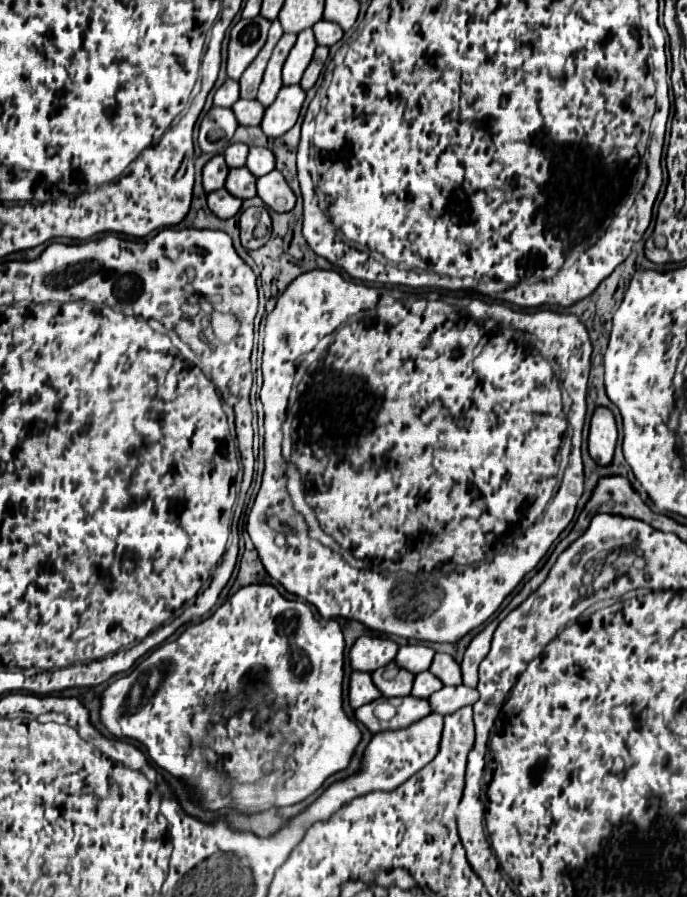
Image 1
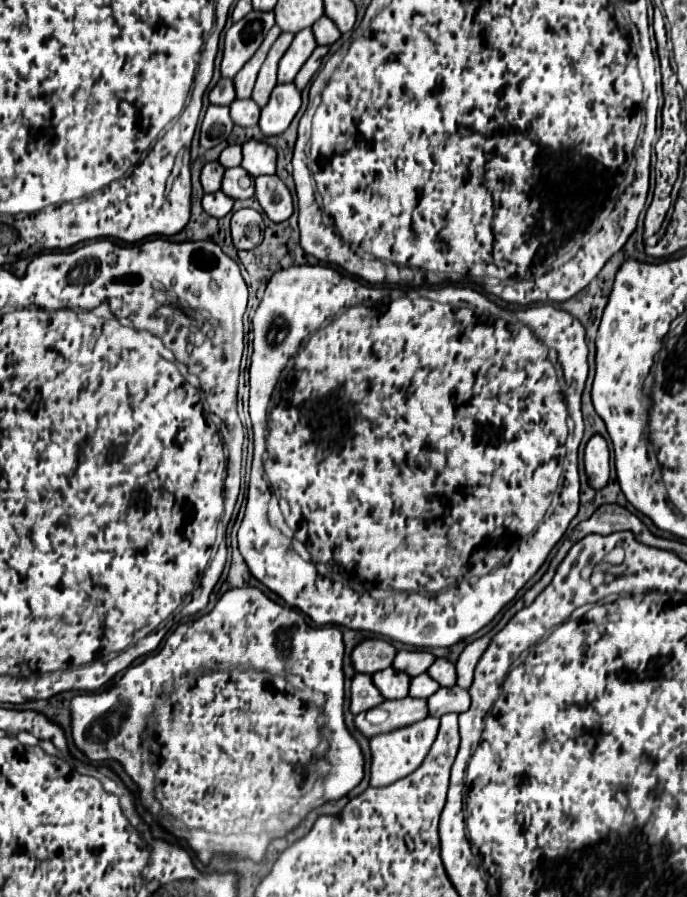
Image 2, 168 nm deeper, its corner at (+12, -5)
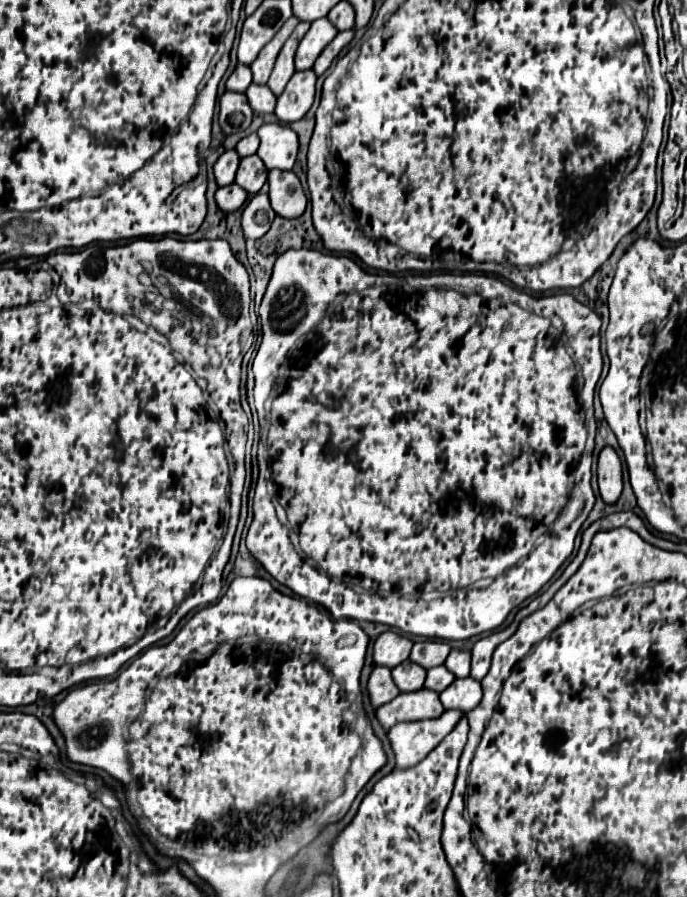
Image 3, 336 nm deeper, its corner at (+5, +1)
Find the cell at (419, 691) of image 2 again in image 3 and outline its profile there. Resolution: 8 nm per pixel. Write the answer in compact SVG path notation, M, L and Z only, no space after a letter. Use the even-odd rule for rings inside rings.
M443 665L439 667L433 667L427 671L427 679L425 679L425 687L431 689L431 691L437 691L441 693L445 687L449 687L453 683L455 675L451 671L447 671Z

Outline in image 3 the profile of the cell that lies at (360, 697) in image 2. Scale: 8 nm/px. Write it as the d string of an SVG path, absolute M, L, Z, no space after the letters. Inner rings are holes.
M375 667L369 675L367 691L369 691L369 701L375 709L389 703L395 695L399 695L399 689L395 687L395 683L391 679L391 669L389 667Z

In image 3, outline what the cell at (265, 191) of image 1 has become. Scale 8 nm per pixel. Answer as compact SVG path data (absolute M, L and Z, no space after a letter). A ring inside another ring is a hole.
M269 171L269 199L277 215L285 219L301 217L305 211L305 191L293 171Z

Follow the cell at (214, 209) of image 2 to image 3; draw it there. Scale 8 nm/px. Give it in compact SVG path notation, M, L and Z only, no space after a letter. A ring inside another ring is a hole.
M231 183L227 187L219 187L217 193L215 193L215 201L217 201L221 211L237 211L237 209L241 209L245 199L247 199L247 193L235 183Z

